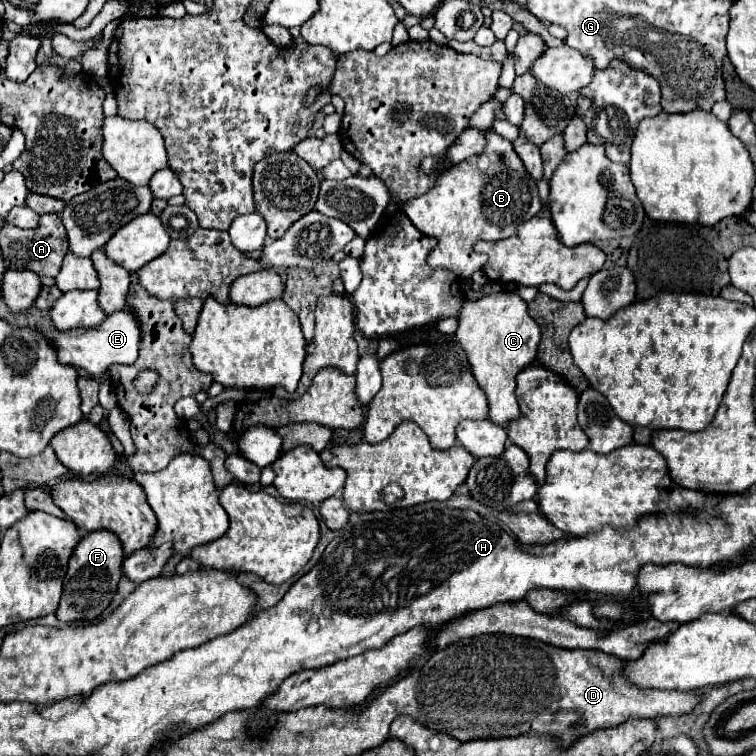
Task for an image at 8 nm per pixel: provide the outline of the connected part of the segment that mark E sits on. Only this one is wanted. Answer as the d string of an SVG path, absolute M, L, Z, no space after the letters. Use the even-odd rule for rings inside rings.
M125 308L115 314L109 314L107 320L93 330L55 332L55 334L49 334L49 340L57 348L59 362L81 366L93 378L99 378L111 364L133 364L137 360L139 344L141 344L141 322L131 308Z

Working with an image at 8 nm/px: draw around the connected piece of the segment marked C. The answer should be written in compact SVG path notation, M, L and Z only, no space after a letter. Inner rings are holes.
M499 292L479 300L465 300L455 338L463 346L471 372L487 396L489 420L497 426L505 426L521 418L515 398L515 378L533 362L541 338L541 328L529 316L525 300L515 292Z

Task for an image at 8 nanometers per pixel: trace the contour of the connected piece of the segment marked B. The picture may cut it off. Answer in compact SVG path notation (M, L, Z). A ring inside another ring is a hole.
M489 130L485 136L487 136L487 146L485 146L483 154L471 156L471 158L463 160L461 164L455 164L453 168L449 168L449 172L445 172L437 178L437 184L433 186L433 190L429 190L427 194L413 198L405 204L405 214L409 216L409 220L423 234L429 234L429 236L439 240L435 250L429 254L427 264L431 268L451 270L461 278L471 278L473 272L481 270L487 263L487 255L479 254L473 250L475 242L479 242L479 240L501 240L503 238L503 226L511 226L511 234L515 234L519 222L523 224L541 212L541 200L537 196L537 184L527 174L521 158L517 158L513 144L505 138L501 138L499 134L495 134L493 130Z

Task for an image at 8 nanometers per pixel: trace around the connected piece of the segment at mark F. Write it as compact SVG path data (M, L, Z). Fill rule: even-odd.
M97 530L97 532L85 534L71 554L65 582L63 582L61 604L55 612L55 616L61 622L99 618L101 612L109 606L109 602L117 590L117 582L123 576L123 572L121 572L123 558L125 556L123 556L121 542L109 530Z

